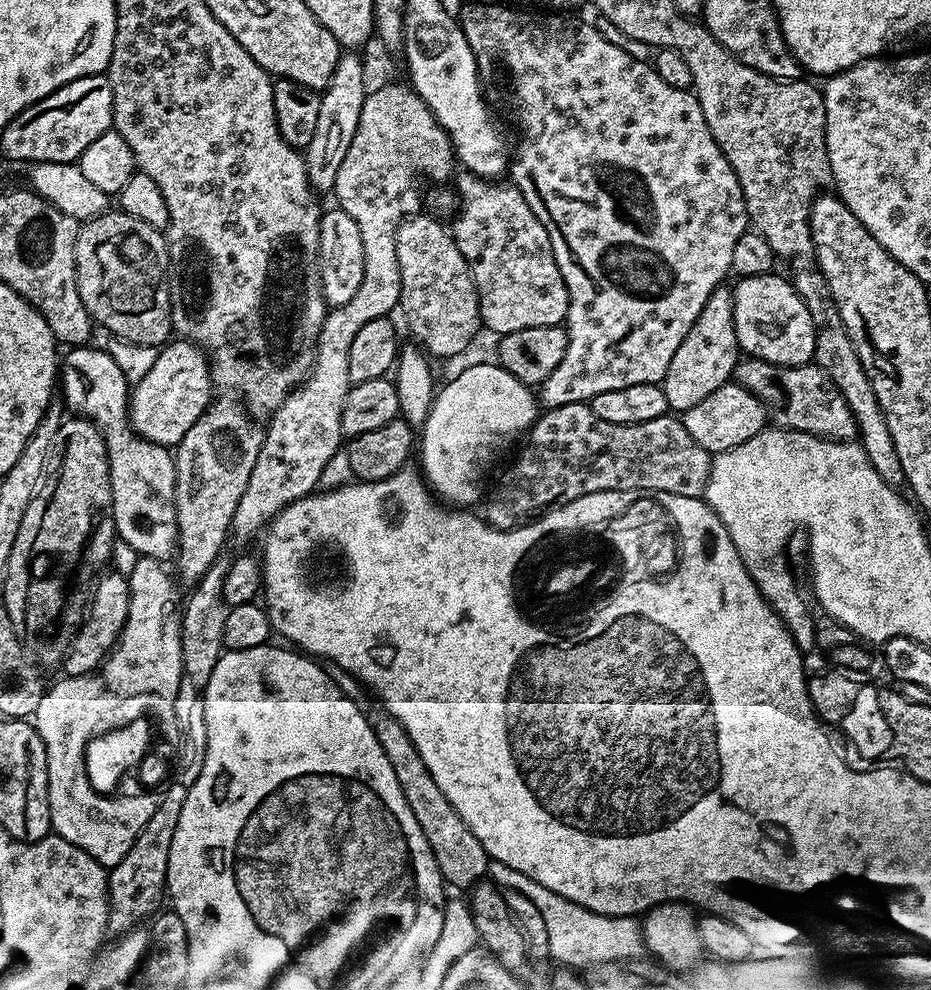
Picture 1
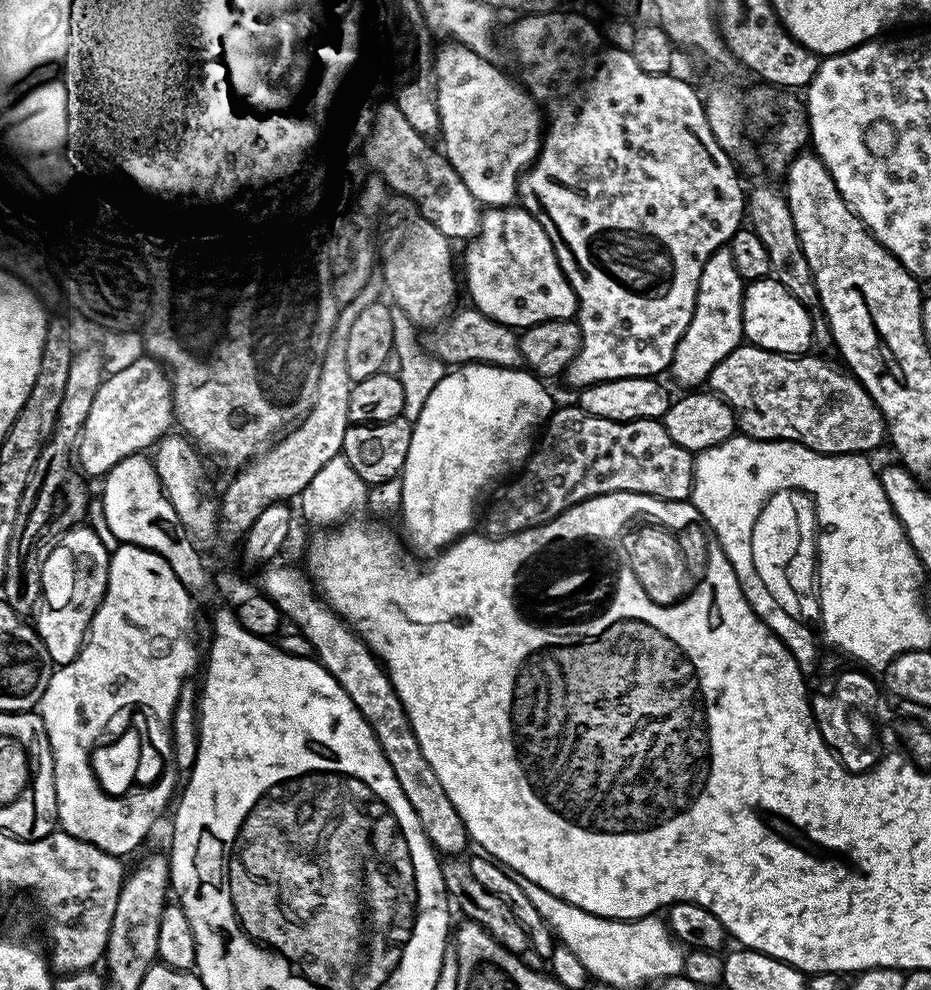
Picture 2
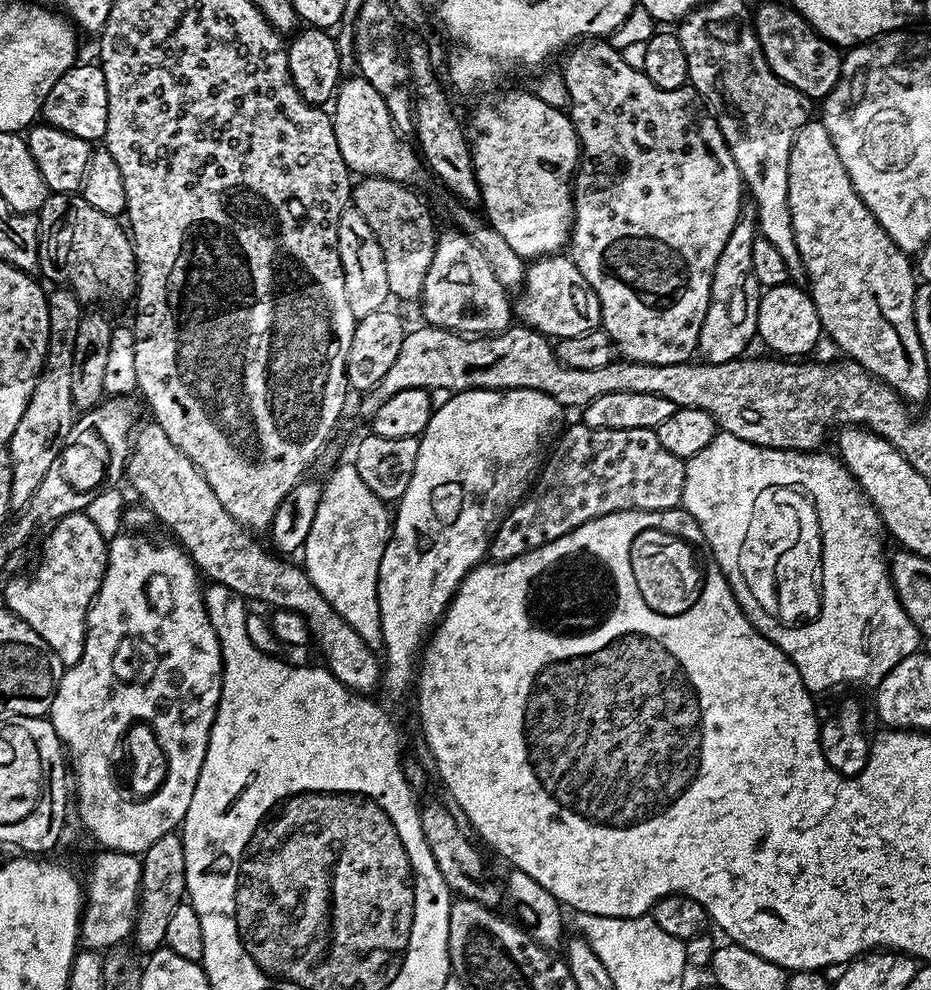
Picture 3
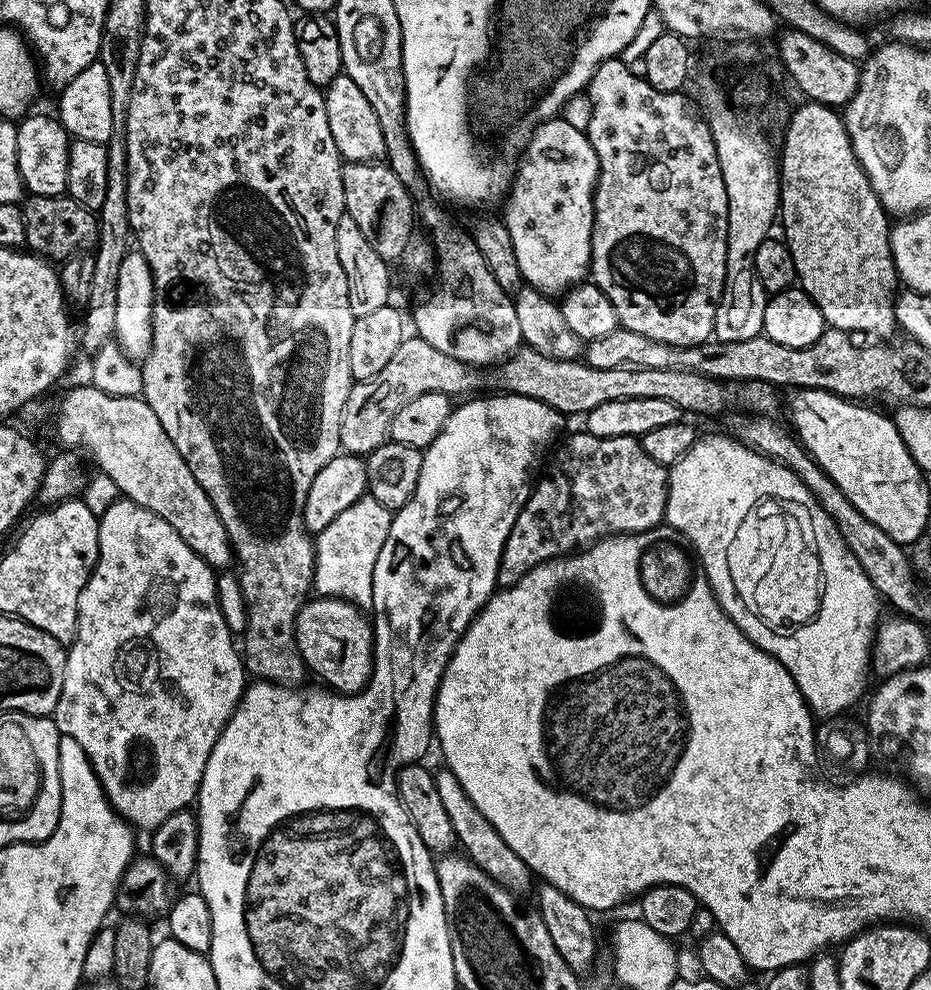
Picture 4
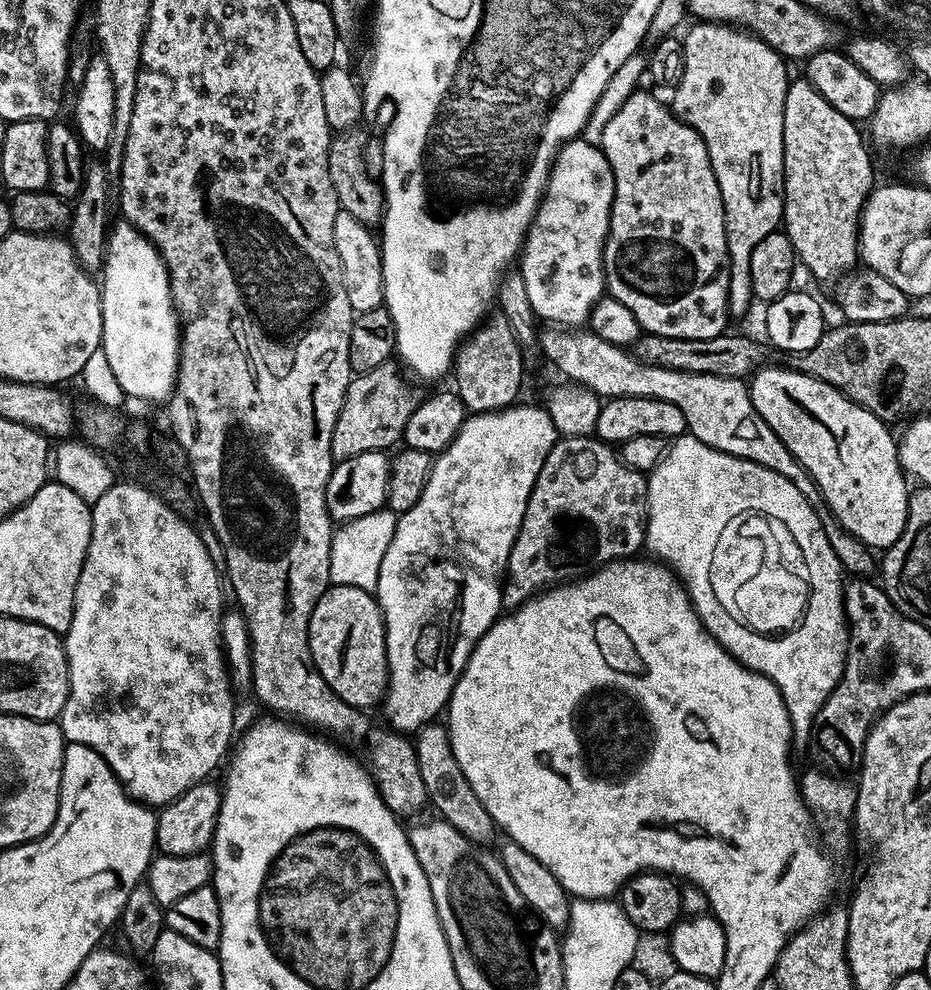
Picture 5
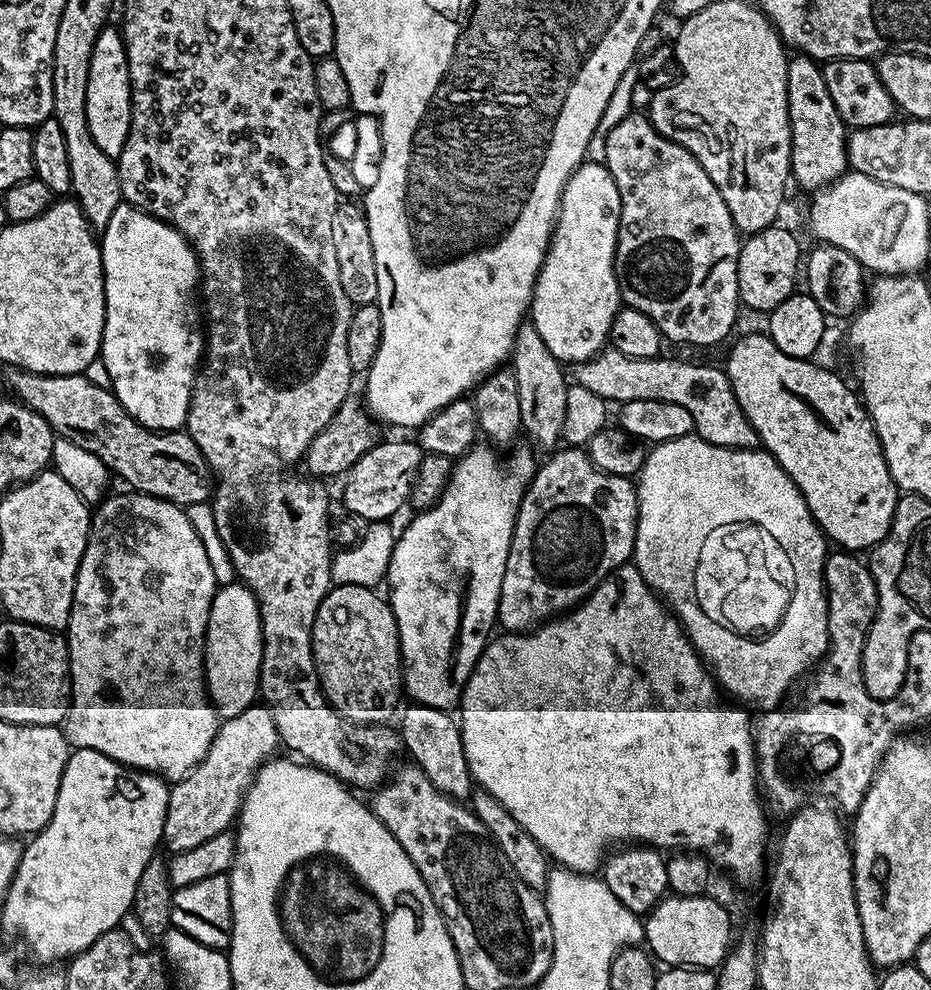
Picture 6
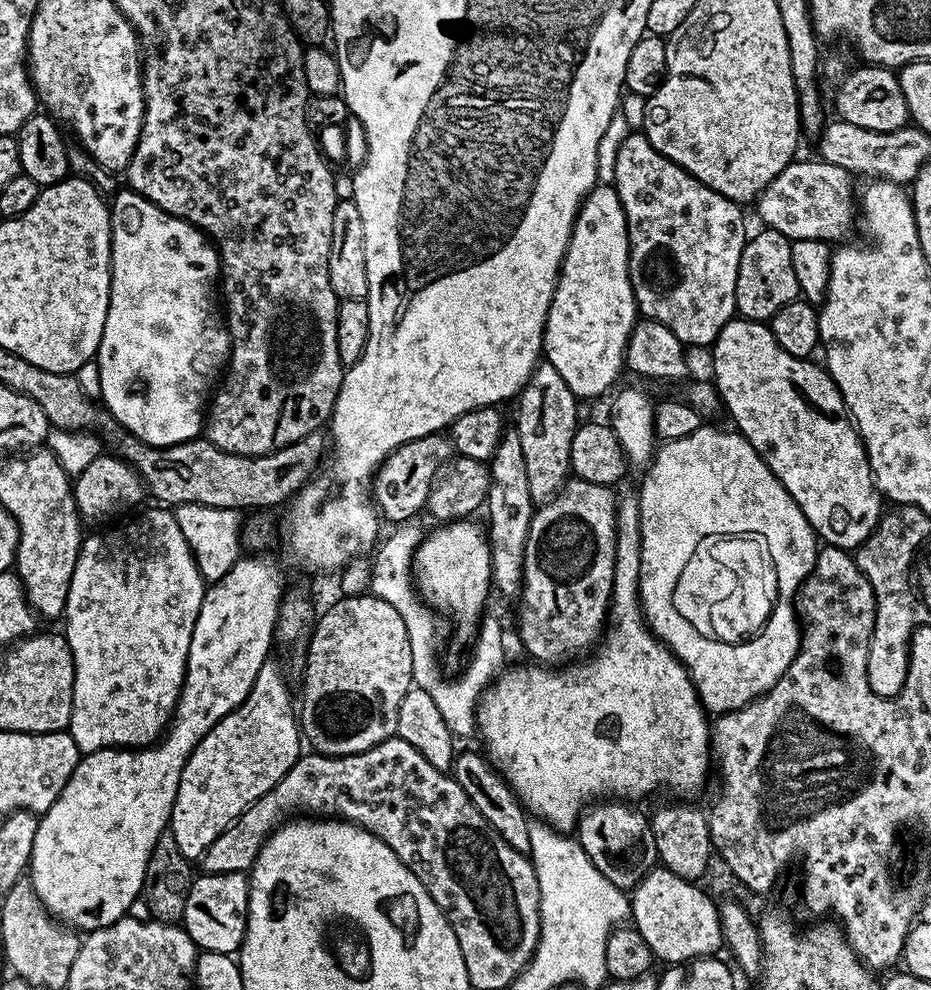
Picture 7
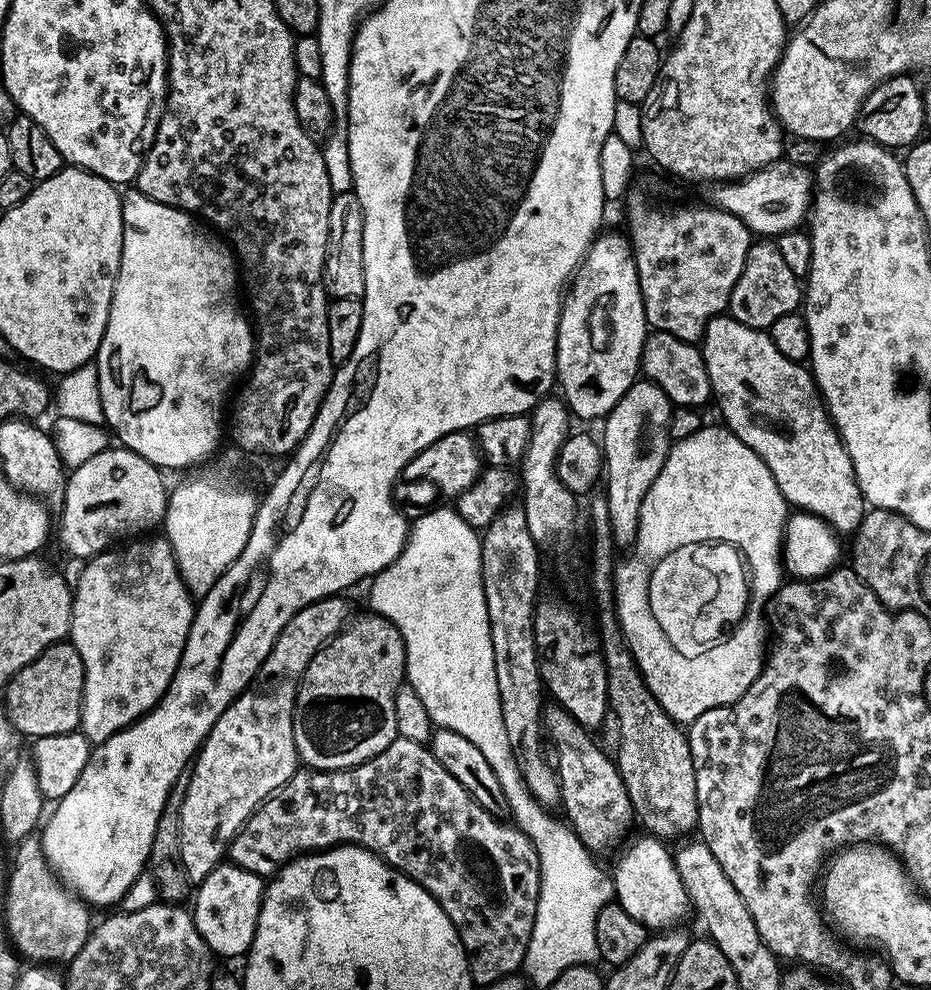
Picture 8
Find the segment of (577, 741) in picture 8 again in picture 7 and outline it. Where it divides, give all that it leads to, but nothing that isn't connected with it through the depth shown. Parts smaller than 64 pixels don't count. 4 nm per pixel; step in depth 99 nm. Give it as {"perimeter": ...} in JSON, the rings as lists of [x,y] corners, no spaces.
{"perimeter":[[[596,802],[578,821],[578,839],[582,850],[594,866],[614,886],[631,890],[650,874],[658,864],[658,846],[654,838],[652,821],[628,802]]]}

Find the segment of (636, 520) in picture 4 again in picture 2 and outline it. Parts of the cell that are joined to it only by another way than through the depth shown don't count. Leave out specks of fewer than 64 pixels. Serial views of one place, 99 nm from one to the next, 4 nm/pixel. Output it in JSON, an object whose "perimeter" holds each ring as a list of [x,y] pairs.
{"perimeter":[[[578,406],[557,407],[539,437],[538,443],[523,472],[503,489],[504,497],[488,512],[487,535],[492,538],[517,536],[529,528],[540,528],[563,515],[568,508],[575,507],[604,494],[633,492],[650,494],[663,500],[688,500],[692,494],[692,479],[696,462],[670,434],[659,420],[635,420],[634,422],[610,422],[610,418],[598,418],[584,412]]]}

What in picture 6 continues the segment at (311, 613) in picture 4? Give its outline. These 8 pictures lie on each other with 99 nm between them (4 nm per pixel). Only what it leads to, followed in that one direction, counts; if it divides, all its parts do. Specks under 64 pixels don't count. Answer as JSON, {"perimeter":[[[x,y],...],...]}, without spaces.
{"perimeter":[[[336,584],[322,598],[312,627],[312,653],[320,687],[333,710],[351,724],[387,725],[401,707],[398,626],[391,604],[378,592],[362,585]]]}

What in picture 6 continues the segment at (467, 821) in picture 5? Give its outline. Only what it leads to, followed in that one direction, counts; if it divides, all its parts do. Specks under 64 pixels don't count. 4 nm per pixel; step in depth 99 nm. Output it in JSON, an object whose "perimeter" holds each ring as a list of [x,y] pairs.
{"perimeter":[[[413,703],[412,708],[405,707],[402,715],[399,717],[398,735],[403,751],[409,752],[411,763],[417,764],[418,767],[426,774],[426,778],[430,778],[430,782],[434,784],[439,792],[445,792],[447,796],[453,800],[461,802],[467,801],[474,791],[474,781],[472,779],[472,771],[466,762],[466,750],[462,746],[462,734],[457,717],[451,711],[435,708],[434,706],[426,706],[425,704]]]}

